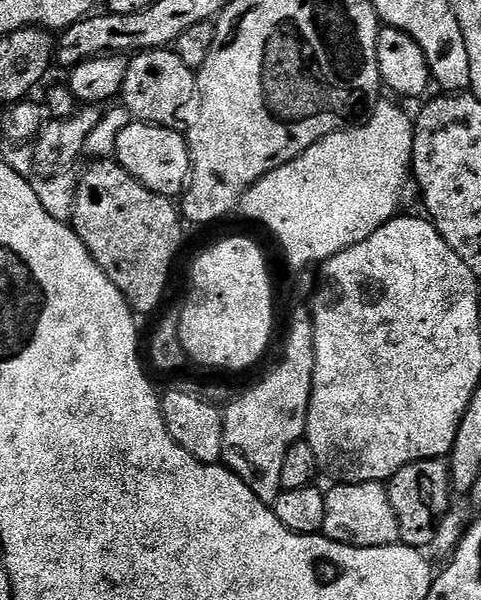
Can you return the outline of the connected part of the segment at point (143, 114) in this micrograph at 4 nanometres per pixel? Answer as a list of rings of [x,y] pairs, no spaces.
[[[174,49],[140,50],[128,61],[121,102],[132,119],[151,122],[155,126],[190,128],[199,113],[201,103],[198,96],[196,71],[188,68]]]

